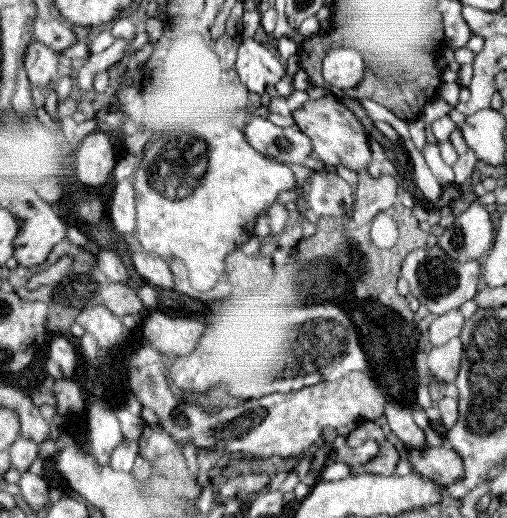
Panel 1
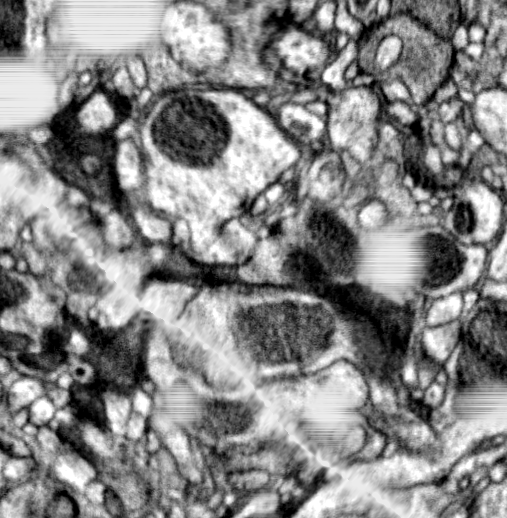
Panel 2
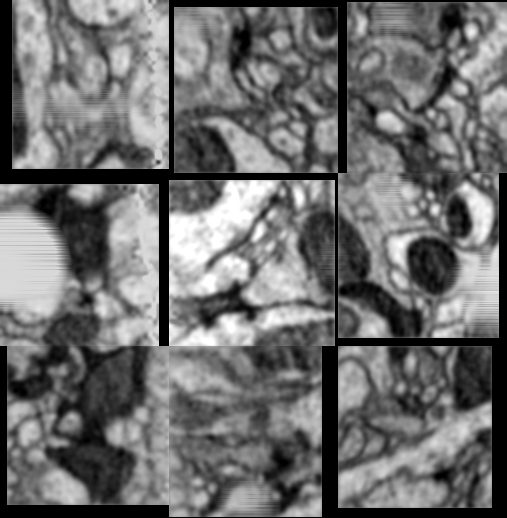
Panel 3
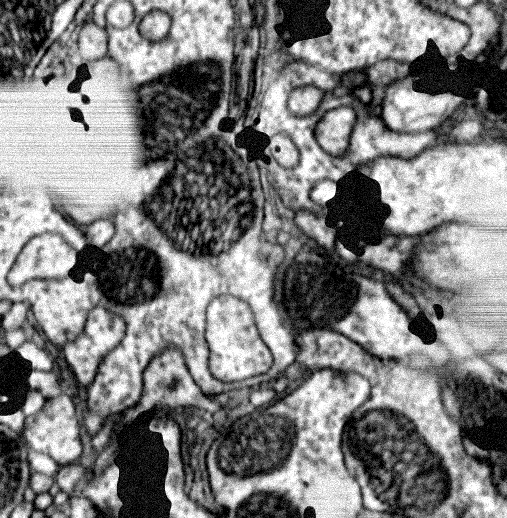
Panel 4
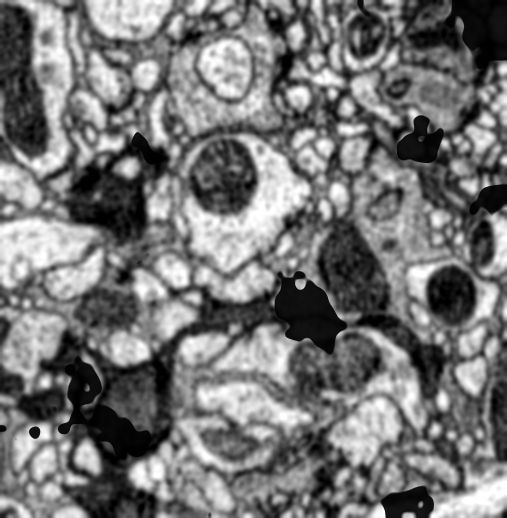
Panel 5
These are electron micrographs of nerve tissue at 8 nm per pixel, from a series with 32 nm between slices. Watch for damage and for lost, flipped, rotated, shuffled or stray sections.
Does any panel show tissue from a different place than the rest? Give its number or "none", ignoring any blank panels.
4

